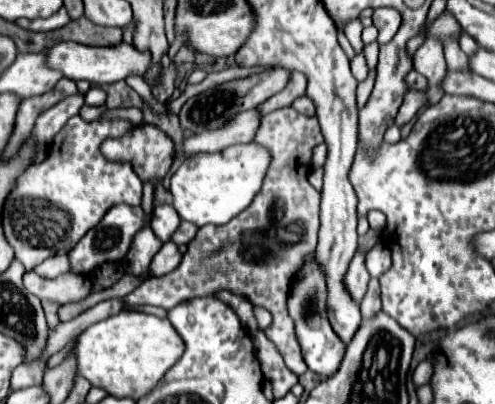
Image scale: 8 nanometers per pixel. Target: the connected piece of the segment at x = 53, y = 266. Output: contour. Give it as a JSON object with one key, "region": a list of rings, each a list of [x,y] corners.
{"region":[[[58,255],[58,257],[50,257],[44,263],[40,263],[38,267],[34,267],[34,271],[42,277],[58,277],[62,273],[70,273],[70,261],[66,255]]]}

